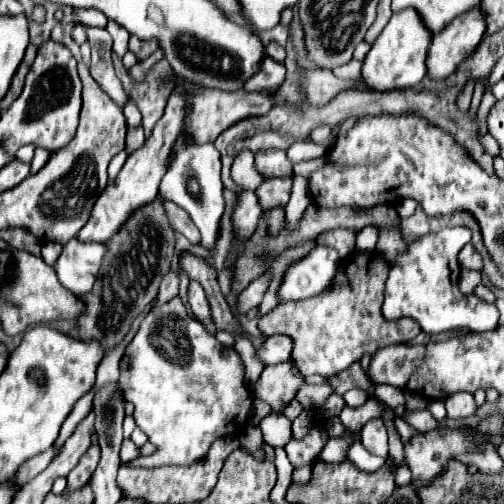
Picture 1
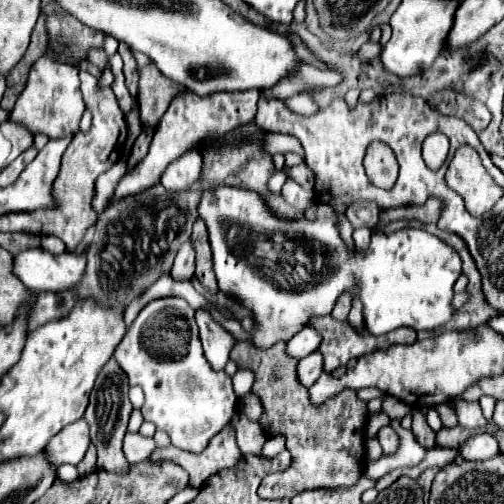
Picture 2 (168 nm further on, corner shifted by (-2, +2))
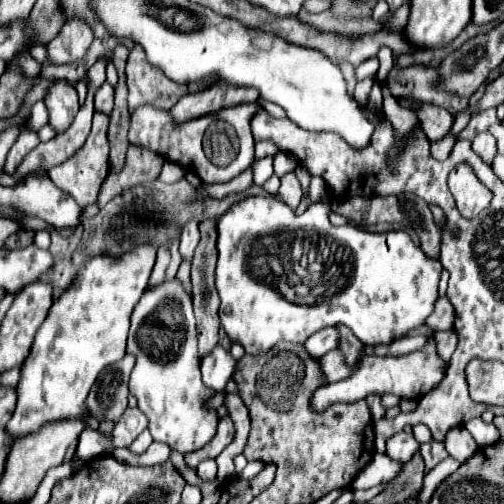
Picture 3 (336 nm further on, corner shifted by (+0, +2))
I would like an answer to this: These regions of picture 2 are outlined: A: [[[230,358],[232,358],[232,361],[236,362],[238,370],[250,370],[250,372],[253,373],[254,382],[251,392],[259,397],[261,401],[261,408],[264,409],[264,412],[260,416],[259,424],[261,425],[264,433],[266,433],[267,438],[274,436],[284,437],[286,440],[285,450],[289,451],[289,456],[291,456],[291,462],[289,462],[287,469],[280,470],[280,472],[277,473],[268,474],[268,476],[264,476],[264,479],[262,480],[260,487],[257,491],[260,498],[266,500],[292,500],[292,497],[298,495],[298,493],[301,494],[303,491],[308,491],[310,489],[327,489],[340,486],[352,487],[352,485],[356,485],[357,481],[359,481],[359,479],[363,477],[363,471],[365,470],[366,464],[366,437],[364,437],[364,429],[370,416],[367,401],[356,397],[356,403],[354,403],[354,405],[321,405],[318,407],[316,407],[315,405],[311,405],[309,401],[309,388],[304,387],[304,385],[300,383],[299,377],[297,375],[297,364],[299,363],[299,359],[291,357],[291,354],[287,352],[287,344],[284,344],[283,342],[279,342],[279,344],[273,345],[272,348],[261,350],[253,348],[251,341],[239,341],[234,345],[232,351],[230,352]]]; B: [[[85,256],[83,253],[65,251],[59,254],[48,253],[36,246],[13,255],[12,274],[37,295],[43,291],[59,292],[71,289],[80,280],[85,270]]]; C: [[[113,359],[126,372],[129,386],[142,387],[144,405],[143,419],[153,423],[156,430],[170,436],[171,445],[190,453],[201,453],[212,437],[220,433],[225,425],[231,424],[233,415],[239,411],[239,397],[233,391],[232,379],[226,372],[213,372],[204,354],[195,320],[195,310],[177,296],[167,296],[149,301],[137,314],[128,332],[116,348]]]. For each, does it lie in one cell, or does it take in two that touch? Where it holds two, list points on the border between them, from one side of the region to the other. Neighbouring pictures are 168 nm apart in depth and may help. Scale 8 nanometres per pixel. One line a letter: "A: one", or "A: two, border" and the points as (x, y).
A: one
B: one
C: one

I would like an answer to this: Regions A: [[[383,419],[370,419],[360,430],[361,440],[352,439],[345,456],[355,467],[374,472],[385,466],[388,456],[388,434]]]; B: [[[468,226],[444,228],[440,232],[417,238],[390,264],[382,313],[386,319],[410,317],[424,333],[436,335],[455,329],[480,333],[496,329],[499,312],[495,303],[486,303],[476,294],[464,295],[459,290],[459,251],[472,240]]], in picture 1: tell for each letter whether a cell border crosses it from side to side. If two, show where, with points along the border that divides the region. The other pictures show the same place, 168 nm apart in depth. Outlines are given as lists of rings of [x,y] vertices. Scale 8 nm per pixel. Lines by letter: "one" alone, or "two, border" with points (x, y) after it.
A: two, border (361, 440), (361, 444), (370, 453), (384, 458)
B: one

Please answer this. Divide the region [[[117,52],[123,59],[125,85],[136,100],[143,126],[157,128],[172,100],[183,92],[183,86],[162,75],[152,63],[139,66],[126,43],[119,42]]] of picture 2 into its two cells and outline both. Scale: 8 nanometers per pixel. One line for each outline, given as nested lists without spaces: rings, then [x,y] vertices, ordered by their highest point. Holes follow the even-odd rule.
[[[119,42],[117,52],[123,59],[123,75],[125,77],[125,85],[130,93],[130,96],[135,98],[138,89],[138,70],[139,62],[135,60],[130,47],[126,43]]]
[[[142,64],[138,68],[138,89],[135,97],[143,126],[157,128],[172,100],[183,92],[184,88],[160,73],[156,65]]]

